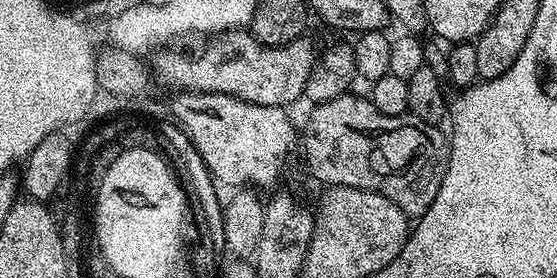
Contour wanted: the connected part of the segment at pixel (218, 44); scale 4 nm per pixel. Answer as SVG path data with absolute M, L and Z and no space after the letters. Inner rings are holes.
M241 28L216 36L197 58L188 54L164 54L158 73L161 80L176 92L201 90L211 94L234 96L263 106L291 107L291 102L304 98L304 89L316 68L316 46L305 36L285 46L261 46L247 29Z

